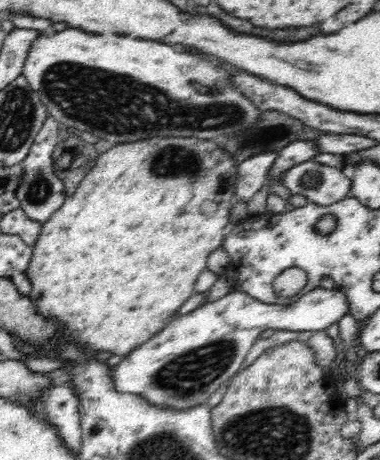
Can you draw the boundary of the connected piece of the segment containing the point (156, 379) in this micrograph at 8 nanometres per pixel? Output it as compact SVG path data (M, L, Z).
M315 287L289 305L266 304L248 296L246 292L235 290L215 302L207 302L200 308L178 314L166 327L140 347L128 352L110 368L110 381L115 392L134 394L147 401L150 406L168 408L175 412L185 412L187 408L205 404L207 398L218 386L227 383L237 374L245 354L259 333L267 328L273 330L324 330L337 322L344 312L348 311L347 298L339 288L327 289Z

